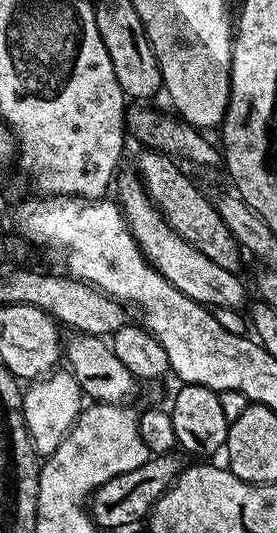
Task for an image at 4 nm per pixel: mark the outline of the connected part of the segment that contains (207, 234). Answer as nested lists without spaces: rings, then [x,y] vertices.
[[[145,149],[134,167],[135,173],[144,183],[144,190],[148,193],[148,199],[155,204],[160,215],[164,217],[168,227],[178,232],[182,240],[194,244],[206,260],[218,264],[222,268],[233,272],[239,271],[242,251],[240,245],[230,236],[230,228],[222,224],[222,216],[215,208],[213,199],[207,198],[178,167],[169,155],[154,149]]]

